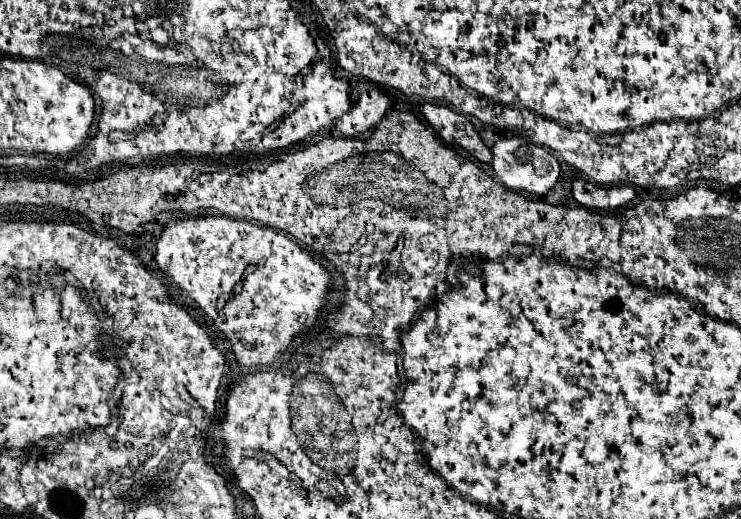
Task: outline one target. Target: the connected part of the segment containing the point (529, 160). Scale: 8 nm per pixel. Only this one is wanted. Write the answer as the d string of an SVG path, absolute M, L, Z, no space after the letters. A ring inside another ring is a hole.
M511 137L511 139L501 139L493 145L493 169L495 175L499 177L501 185L505 185L511 191L521 191L521 193L531 193L531 195L545 195L547 191L551 191L559 179L561 167L559 161L555 159L553 153L549 153L547 149L529 143L521 137Z

